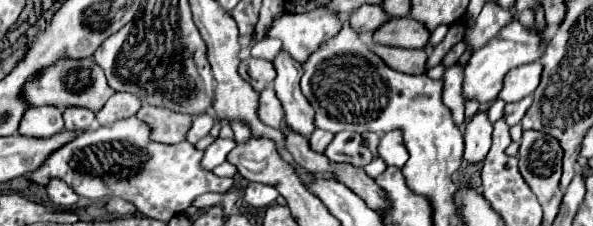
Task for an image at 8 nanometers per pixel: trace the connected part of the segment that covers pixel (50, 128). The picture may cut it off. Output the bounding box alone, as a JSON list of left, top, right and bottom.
[19,106,63,138]

